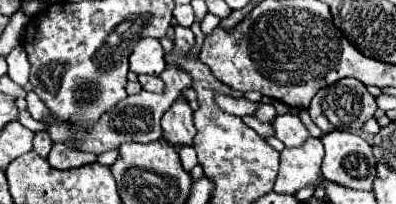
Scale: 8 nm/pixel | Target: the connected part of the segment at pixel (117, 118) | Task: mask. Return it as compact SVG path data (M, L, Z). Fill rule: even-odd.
M169 65L165 71L163 71L163 81L165 81L165 89L163 93L149 93L149 91L141 91L137 95L131 95L131 97L125 97L123 101L119 101L117 107L109 109L109 113L105 113L105 117L101 117L101 121L97 121L97 125L93 125L93 129L89 129L89 133L81 133L81 151L83 153L103 153L103 151L111 151L111 149L119 149L119 145L123 143L131 143L131 141L137 141L137 143L151 143L151 141L157 141L161 139L161 117L163 113L169 109L169 105L173 105L173 101L181 95L183 89L191 87L191 77L175 67L175 65Z

